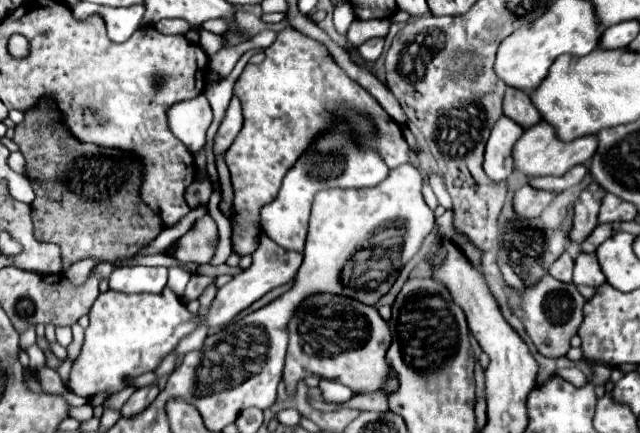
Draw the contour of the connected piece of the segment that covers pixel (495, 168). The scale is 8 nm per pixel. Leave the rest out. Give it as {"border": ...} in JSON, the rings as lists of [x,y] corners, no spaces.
{"border":[[[502,116],[494,124],[490,140],[486,144],[486,156],[484,156],[484,172],[494,182],[502,182],[514,172],[512,146],[522,136],[522,132],[524,128],[506,116]]]}

